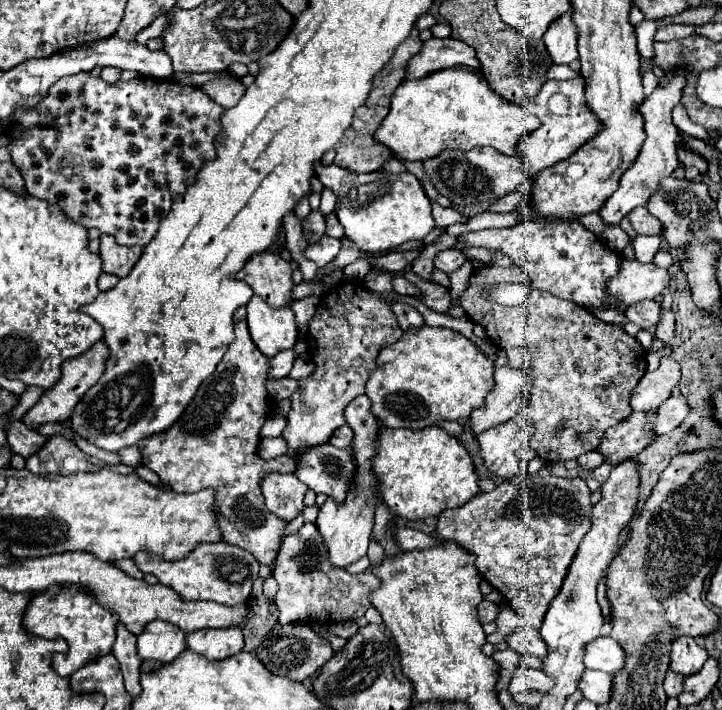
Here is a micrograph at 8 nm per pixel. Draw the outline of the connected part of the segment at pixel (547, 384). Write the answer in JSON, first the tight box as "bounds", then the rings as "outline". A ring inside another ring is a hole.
{"bounds":[452,263,646,463],"outline":[[[488,263],[488,265],[480,265],[478,269],[474,269],[466,291],[462,293],[460,299],[452,299],[452,305],[460,305],[474,323],[482,325],[486,329],[486,335],[492,339],[492,343],[498,349],[526,347],[530,351],[532,393],[530,393],[526,407],[518,411],[518,415],[524,415],[528,421],[532,421],[532,427],[534,427],[534,435],[528,441],[530,449],[546,463],[578,459],[582,453],[596,451],[606,429],[630,415],[630,393],[640,381],[640,377],[646,373],[644,371],[646,355],[644,355],[642,345],[624,331],[624,325],[604,323],[598,317],[594,317],[590,311],[586,311],[584,307],[572,305],[570,301],[552,297],[550,293],[538,291],[538,289],[532,289],[526,303],[518,307],[502,307],[482,297],[480,293],[482,287],[504,283],[504,281],[518,281],[530,287],[528,275],[516,263],[510,267]]]}

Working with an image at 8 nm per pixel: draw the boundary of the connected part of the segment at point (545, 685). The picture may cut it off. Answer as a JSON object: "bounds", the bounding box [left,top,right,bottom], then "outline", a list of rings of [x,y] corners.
{"bounds":[510,669,554,693],"outline":[[[518,669],[510,681],[510,693],[530,693],[530,691],[540,691],[540,693],[548,693],[548,689],[552,689],[554,681],[552,677],[548,677],[542,669]]]}

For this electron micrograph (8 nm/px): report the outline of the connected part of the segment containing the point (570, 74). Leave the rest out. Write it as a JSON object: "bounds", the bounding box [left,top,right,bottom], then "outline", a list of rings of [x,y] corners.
{"bounds":[548,65,580,79],"outline":[[[552,65],[548,69],[548,79],[576,79],[576,77],[580,77],[580,73],[570,69],[568,65]]]}

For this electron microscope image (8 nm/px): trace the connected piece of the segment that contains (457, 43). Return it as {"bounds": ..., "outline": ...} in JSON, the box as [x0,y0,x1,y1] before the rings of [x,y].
{"bounds":[406,37,480,79],"outline":[[[432,37],[432,39],[424,41],[420,53],[410,59],[406,79],[420,79],[432,71],[448,69],[448,67],[456,67],[456,65],[480,69],[480,63],[476,59],[476,51],[460,39]]]}

